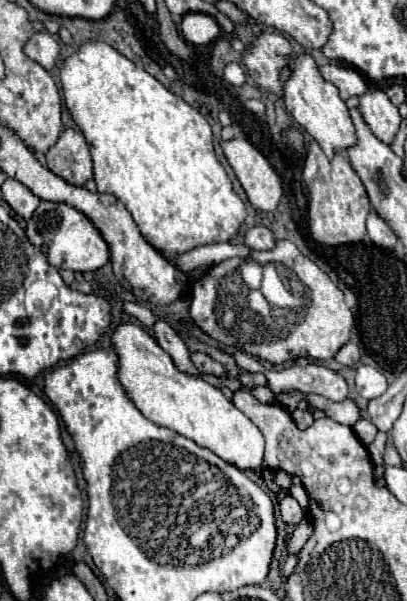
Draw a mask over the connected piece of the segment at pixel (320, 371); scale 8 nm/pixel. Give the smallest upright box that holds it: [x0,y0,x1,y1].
[257,365,347,401]

